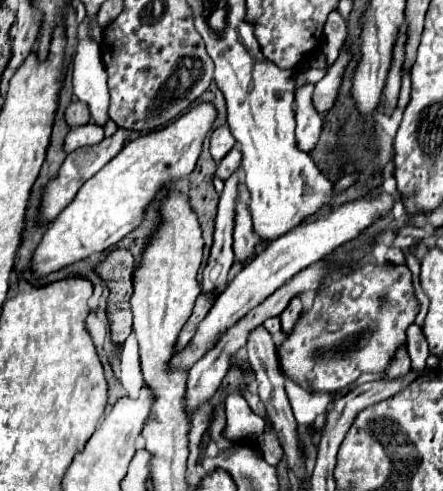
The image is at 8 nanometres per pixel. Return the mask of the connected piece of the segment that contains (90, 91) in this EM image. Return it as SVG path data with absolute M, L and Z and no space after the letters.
M78 25L78 51L74 57L74 95L90 107L92 123L104 127L108 121L110 93L106 69L100 59L100 47L86 37L86 25Z

